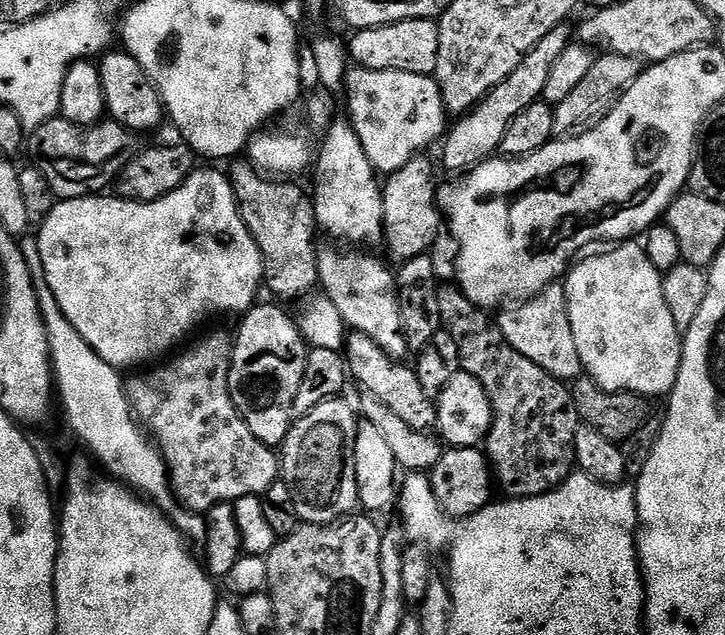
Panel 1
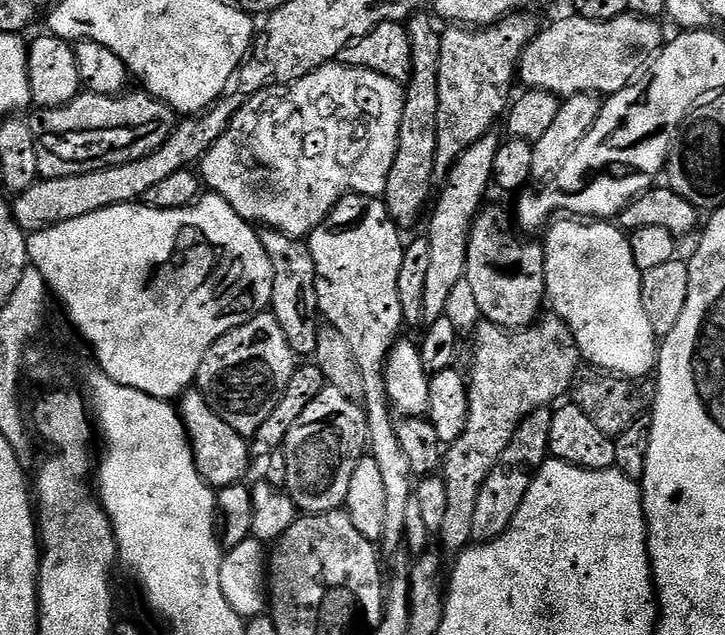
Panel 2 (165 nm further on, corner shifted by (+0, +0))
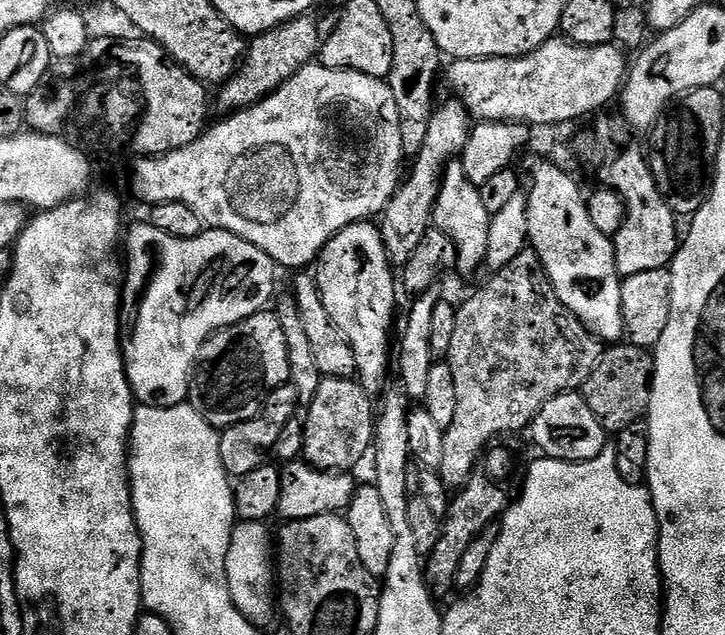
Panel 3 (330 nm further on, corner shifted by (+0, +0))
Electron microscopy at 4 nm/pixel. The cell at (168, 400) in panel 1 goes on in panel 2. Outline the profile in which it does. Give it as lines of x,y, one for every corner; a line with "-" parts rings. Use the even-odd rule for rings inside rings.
189,390
179,397
178,411
188,432
188,440
192,443
192,453
194,462
198,466
198,474
202,474
204,481
216,490
241,483
248,472
249,441
238,435
229,424
222,422
222,418
214,414
214,410
198,390

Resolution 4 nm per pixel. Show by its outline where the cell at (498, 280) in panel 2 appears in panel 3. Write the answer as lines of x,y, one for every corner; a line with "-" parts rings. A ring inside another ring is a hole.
459,158
452,160
445,168
443,178
440,179
440,193
432,211
432,222
438,231
450,238
450,242
454,242
457,273
472,276
480,267
482,269
485,267
486,242
490,234
491,221
486,206
482,206
479,187
468,181

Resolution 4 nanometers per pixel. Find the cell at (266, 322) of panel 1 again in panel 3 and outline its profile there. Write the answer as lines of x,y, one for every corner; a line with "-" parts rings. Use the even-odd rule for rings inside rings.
269,309
208,337
196,362
187,403
217,430
254,418
271,392
289,383
286,334
282,334
282,322
278,322
275,311

